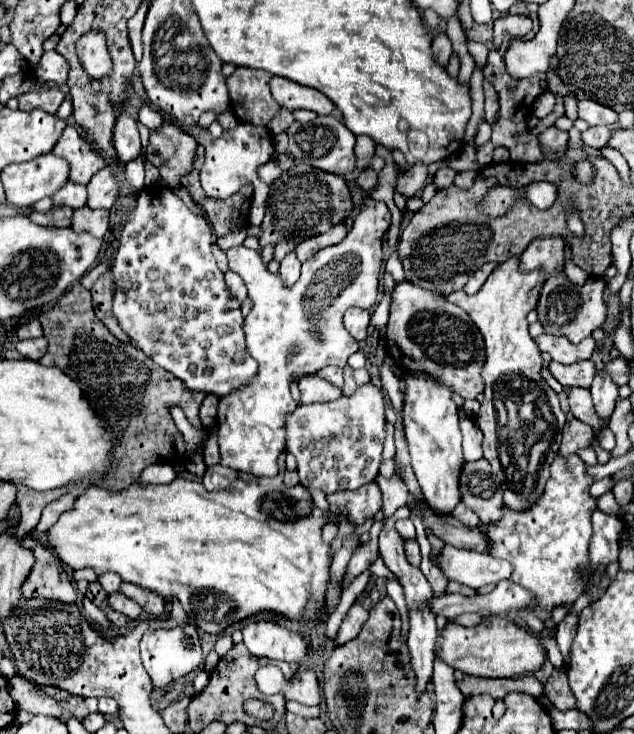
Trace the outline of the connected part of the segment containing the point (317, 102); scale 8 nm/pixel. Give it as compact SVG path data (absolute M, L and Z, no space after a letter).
M281 76L271 78L271 94L273 94L275 102L287 110L303 108L303 110L311 110L319 116L331 114L335 110L335 106L319 90L301 86L297 82L281 78Z

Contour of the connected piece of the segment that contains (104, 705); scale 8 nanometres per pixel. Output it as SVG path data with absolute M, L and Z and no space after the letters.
M109 696L99 698L99 712L105 714L105 716L113 716L113 714L117 714L117 702L115 702L113 698L109 698Z

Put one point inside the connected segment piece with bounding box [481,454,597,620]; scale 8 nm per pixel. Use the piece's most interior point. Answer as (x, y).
(547, 544)

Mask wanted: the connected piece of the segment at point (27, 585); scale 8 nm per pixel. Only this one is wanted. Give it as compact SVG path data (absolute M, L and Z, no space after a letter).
M27 534L21 542L35 554L35 566L23 582L23 596L27 598L57 598L61 602L75 602L77 590L69 580L65 564L37 538Z

